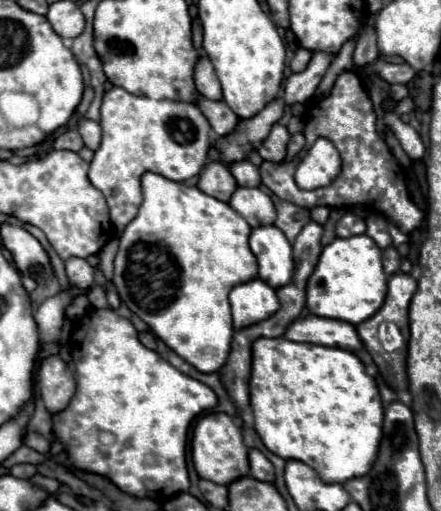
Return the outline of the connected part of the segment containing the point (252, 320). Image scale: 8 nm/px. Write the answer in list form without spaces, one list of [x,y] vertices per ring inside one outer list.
[[[253,279],[233,287],[229,293],[229,303],[235,329],[255,325],[271,317],[279,309],[275,291],[261,279]]]

